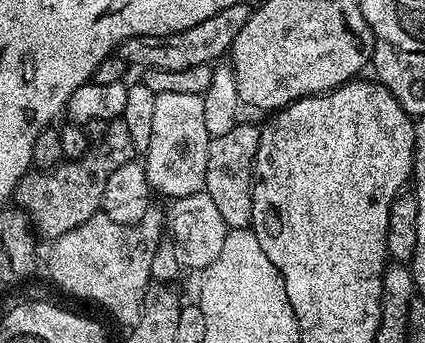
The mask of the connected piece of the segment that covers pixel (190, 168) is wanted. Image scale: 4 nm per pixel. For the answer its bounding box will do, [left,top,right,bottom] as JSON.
[145,94,213,198]

